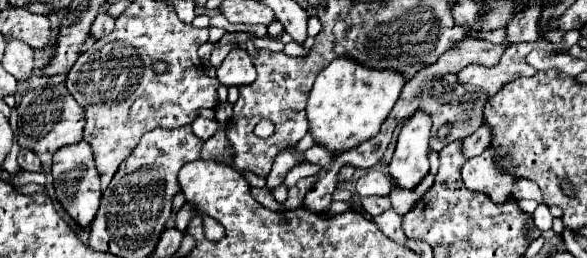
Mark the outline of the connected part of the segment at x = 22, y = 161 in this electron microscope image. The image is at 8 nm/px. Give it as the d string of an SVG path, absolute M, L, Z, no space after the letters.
M21 149L19 151L19 167L25 171L41 171L41 161L37 159L37 155L33 155L33 151Z

